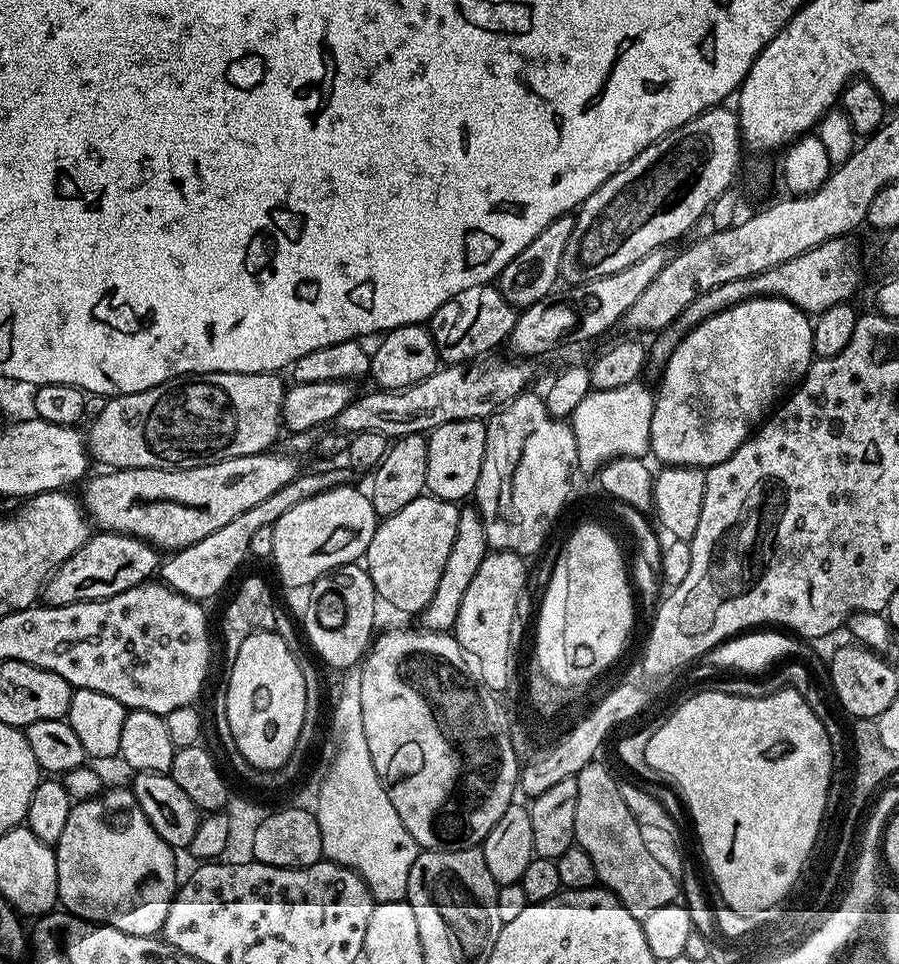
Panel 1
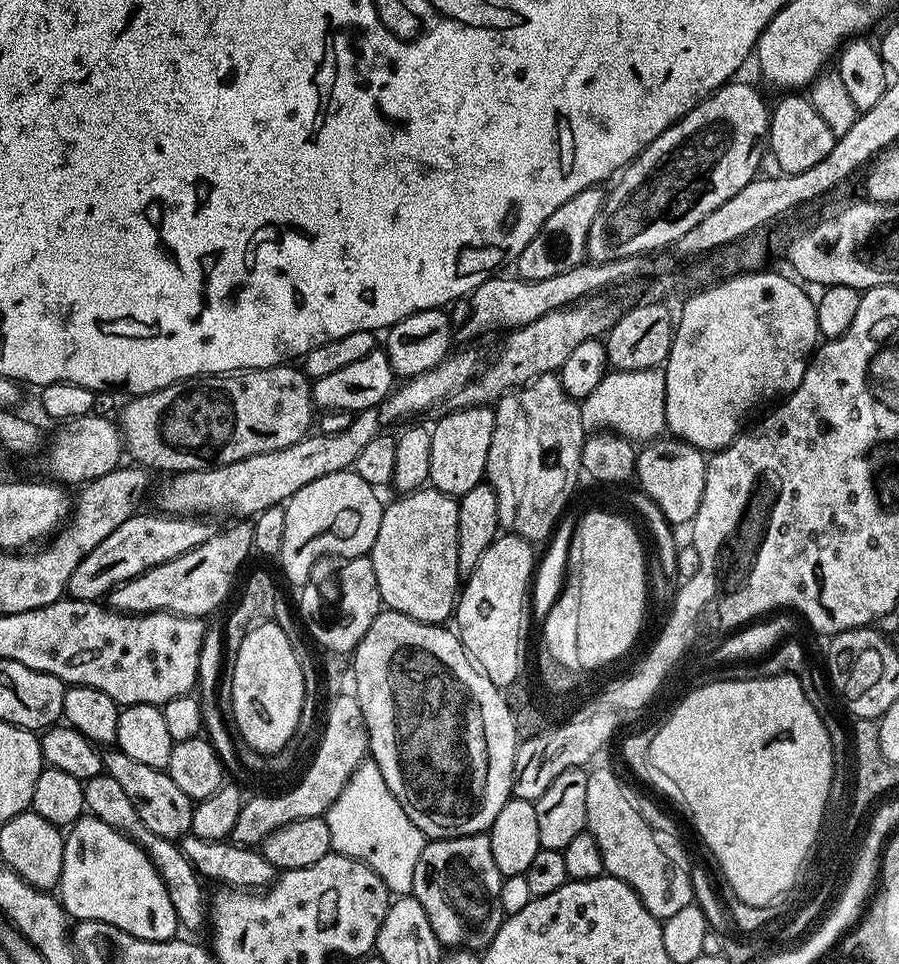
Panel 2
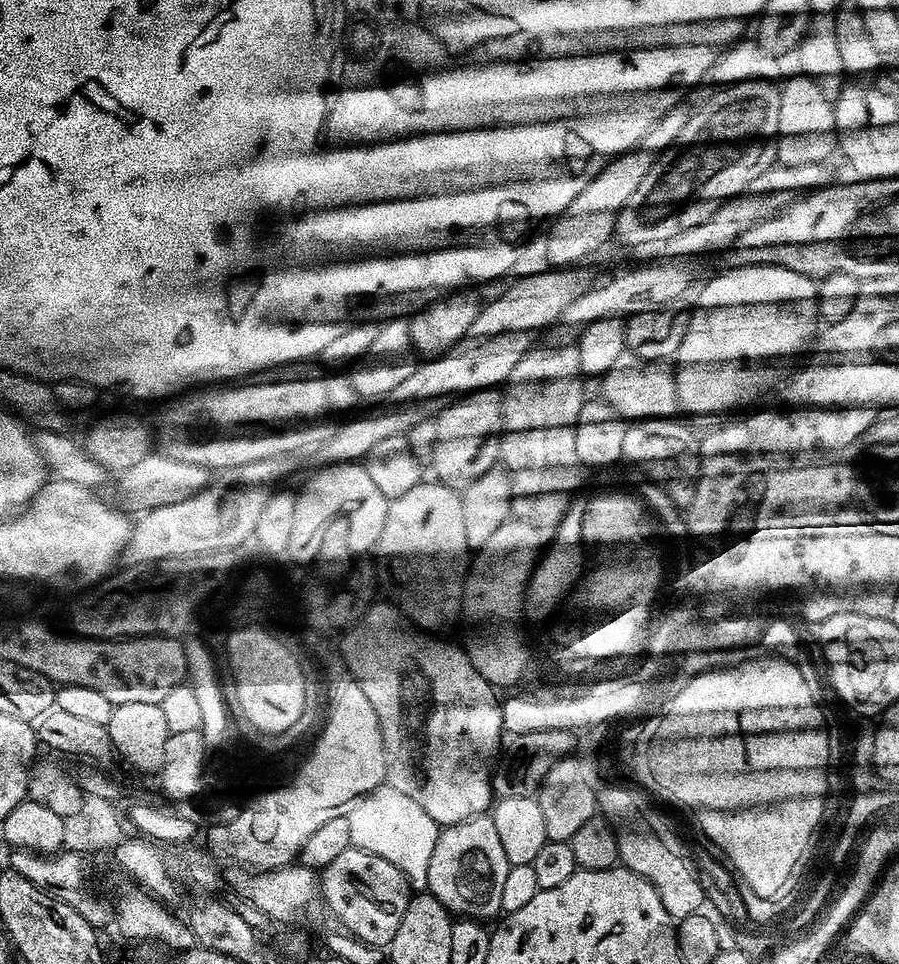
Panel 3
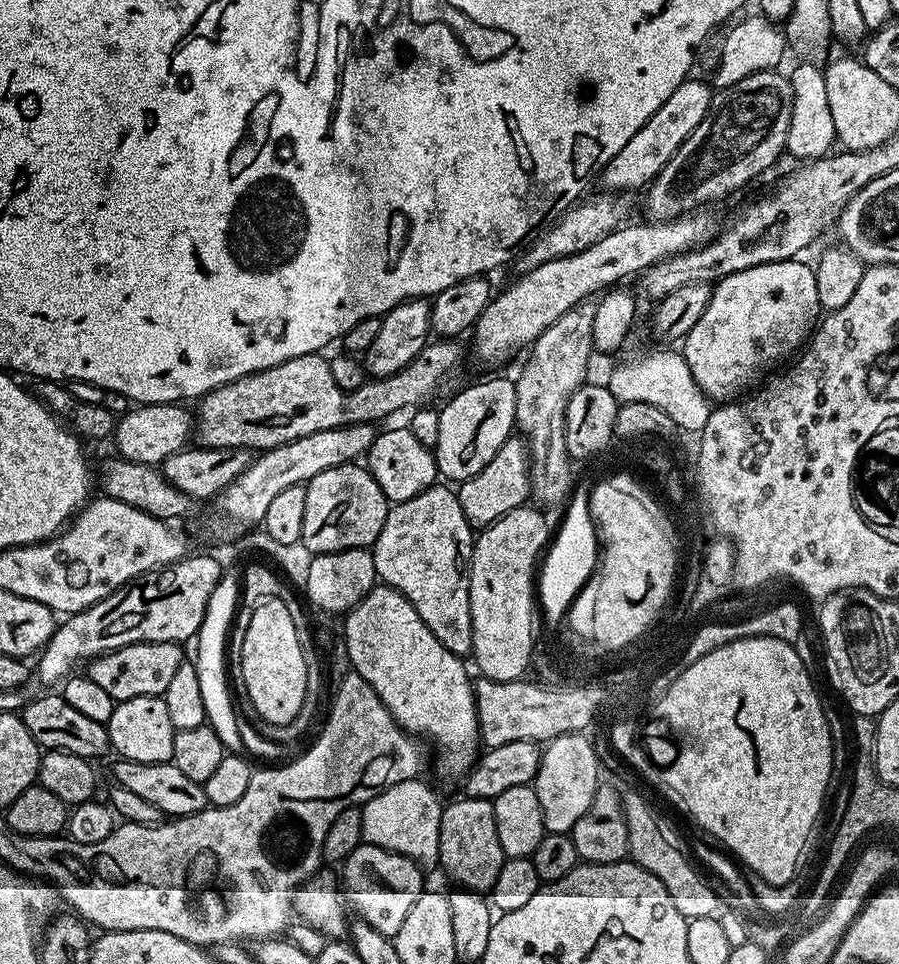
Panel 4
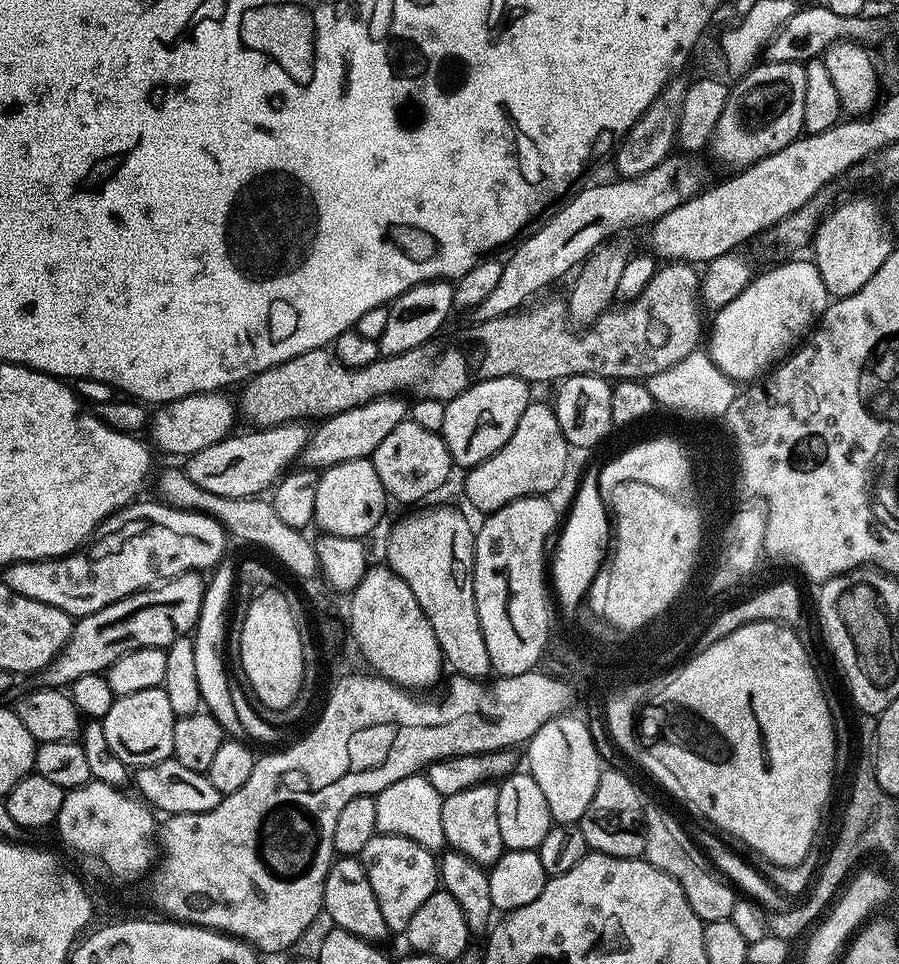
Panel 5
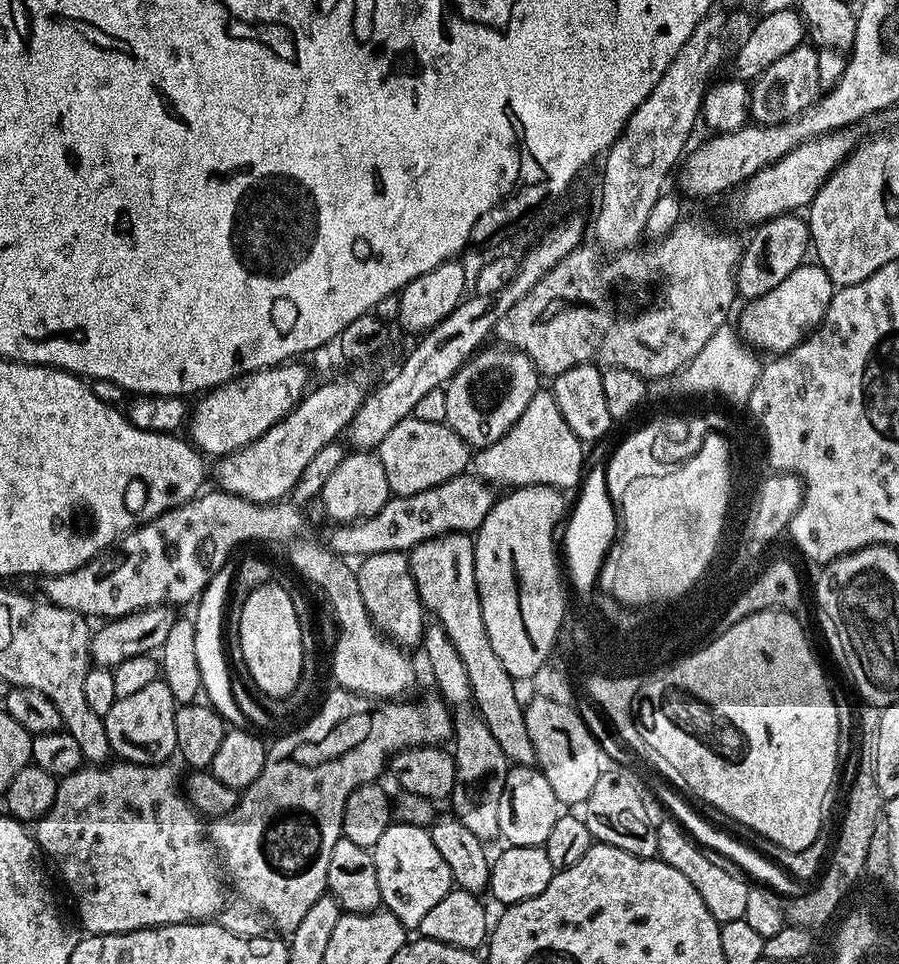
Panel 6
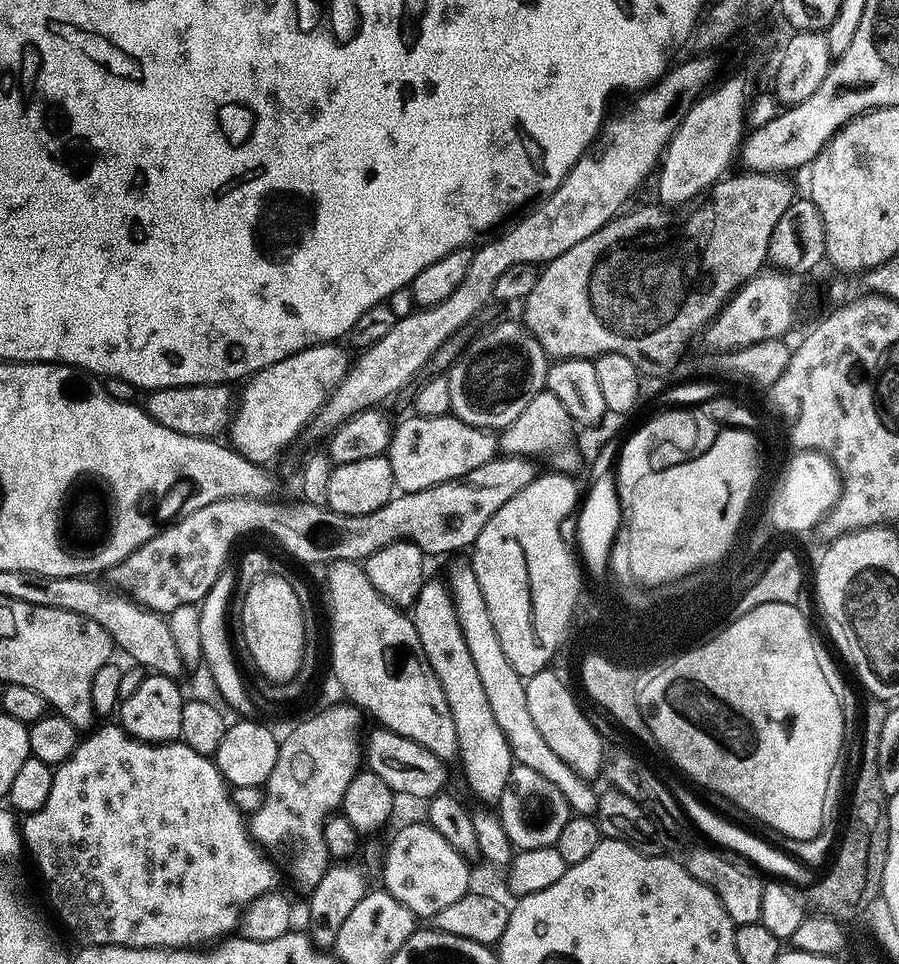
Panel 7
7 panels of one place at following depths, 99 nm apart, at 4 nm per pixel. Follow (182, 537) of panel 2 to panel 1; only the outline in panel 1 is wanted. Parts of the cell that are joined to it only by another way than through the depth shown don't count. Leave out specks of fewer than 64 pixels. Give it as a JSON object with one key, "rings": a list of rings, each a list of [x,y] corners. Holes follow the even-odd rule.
{"rings":[[[97,531],[62,566],[44,581],[42,600],[47,607],[70,606],[87,600],[110,598],[134,586],[151,581],[157,575],[162,556],[157,549],[137,536],[116,532]]]}

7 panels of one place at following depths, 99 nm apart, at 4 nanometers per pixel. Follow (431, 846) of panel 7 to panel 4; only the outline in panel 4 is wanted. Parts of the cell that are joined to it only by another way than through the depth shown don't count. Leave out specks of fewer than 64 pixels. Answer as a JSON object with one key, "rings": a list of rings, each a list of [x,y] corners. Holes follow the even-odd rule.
{"rings":[[[361,842],[342,862],[342,888],[347,903],[356,910],[355,915],[365,920],[378,934],[395,937],[410,914],[410,906],[426,891],[425,873],[416,861],[400,853],[388,852],[377,845]]]}

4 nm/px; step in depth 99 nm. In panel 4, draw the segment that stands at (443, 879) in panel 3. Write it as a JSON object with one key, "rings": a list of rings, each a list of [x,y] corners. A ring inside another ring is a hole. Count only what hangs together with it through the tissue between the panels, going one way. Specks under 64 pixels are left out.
{"rings":[[[473,796],[459,798],[453,804],[445,803],[441,814],[440,828],[440,860],[439,867],[453,880],[453,885],[461,889],[481,894],[491,893],[494,882],[498,882],[498,874],[506,859],[502,850],[502,842],[498,842],[498,826],[494,822],[494,806],[490,800],[479,800]]]}

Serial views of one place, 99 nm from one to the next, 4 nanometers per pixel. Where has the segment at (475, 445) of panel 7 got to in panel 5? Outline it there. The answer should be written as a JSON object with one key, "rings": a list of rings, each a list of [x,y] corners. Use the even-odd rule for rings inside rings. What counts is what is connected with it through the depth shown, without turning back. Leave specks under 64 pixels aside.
{"rings":[[[410,418],[402,421],[402,423],[400,423],[398,426],[394,426],[394,430],[390,430],[390,435],[386,437],[385,440],[382,441],[382,443],[379,444],[378,450],[374,450],[374,454],[370,457],[370,459],[372,461],[372,465],[374,466],[374,470],[378,470],[378,479],[381,480],[384,491],[388,493],[389,497],[391,497],[393,501],[401,500],[401,502],[404,504],[417,503],[416,505],[419,505],[421,502],[424,502],[419,502],[419,500],[424,500],[427,498],[428,495],[431,494],[431,492],[438,491],[439,488],[447,482],[448,475],[450,475],[451,472],[454,472],[452,455],[450,454],[450,450],[446,446],[446,442],[444,441],[443,436],[441,436],[439,432],[431,432],[430,430],[423,429],[422,426],[418,426],[418,422],[414,422]]]}

